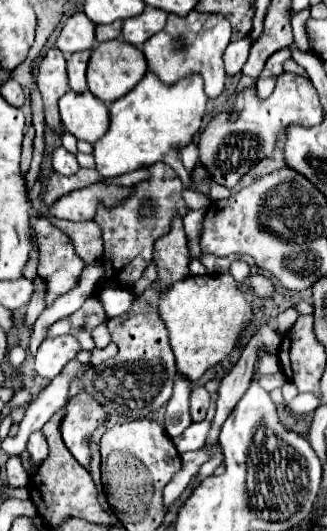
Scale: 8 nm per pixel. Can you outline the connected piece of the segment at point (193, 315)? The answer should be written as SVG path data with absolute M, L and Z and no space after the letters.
M230 273L202 275L186 277L172 285L160 299L160 317L170 331L180 375L194 383L234 349L240 331L252 319L252 307Z

